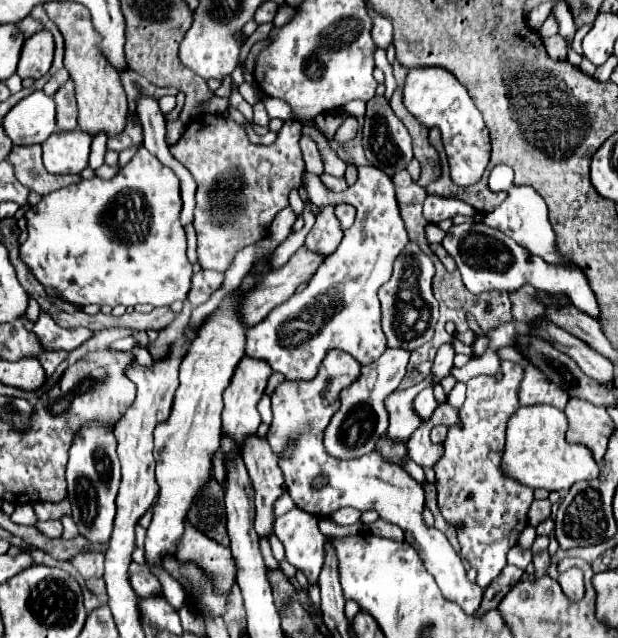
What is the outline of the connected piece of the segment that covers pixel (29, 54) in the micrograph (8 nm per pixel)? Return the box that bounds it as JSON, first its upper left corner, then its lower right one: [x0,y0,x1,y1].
[17,30,53,80]

